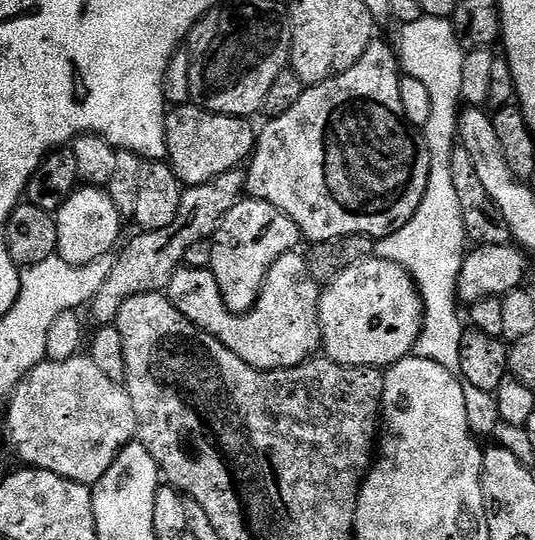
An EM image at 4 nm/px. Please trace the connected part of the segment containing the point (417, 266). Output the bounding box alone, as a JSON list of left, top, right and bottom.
[374,159,469,376]

